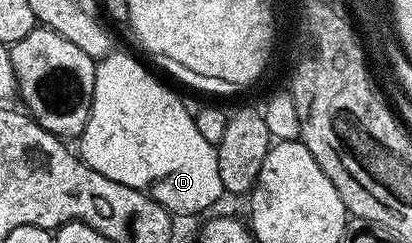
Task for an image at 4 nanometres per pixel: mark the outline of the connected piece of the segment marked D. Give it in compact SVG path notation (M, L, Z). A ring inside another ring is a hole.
M113 50L109 55L98 59L96 65L97 73L95 74L95 90L93 91L93 101L91 102L91 118L87 118L87 126L79 138L79 144L81 144L79 155L85 164L91 166L91 170L99 170L99 174L103 174L103 178L111 178L111 182L123 182L123 186L131 186L147 193L151 198L155 198L155 202L159 202L164 208L168 208L174 214L201 212L204 208L211 207L220 196L223 196L225 188L223 182L220 181L216 147L211 142L207 142L207 138L203 138L203 134L199 134L199 129L193 121L194 113L191 108L189 112L188 106L167 85L160 84L135 57L128 56L125 52Z

